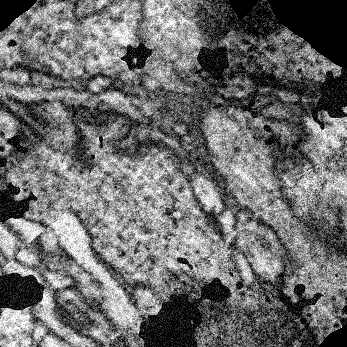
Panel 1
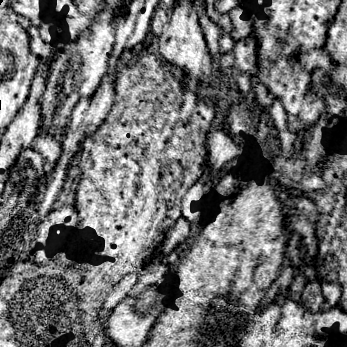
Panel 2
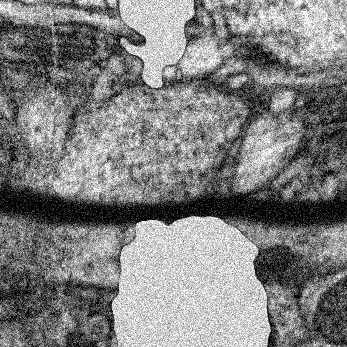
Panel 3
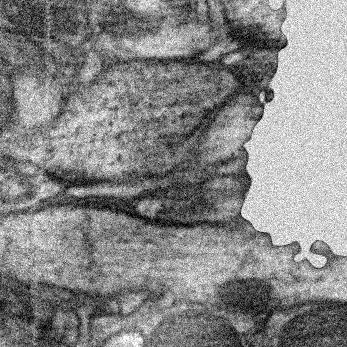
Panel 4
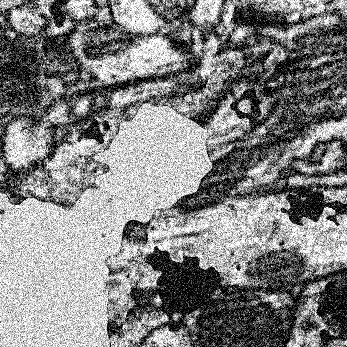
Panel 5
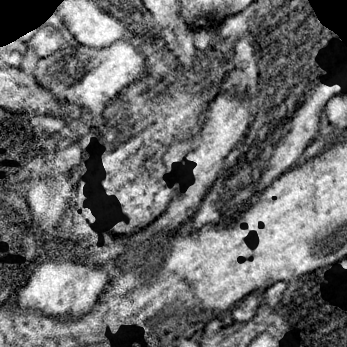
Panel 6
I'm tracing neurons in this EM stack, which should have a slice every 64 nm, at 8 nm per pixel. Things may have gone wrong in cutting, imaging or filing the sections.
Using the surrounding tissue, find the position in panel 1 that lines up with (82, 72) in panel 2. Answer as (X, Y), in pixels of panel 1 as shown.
(1, 249)

